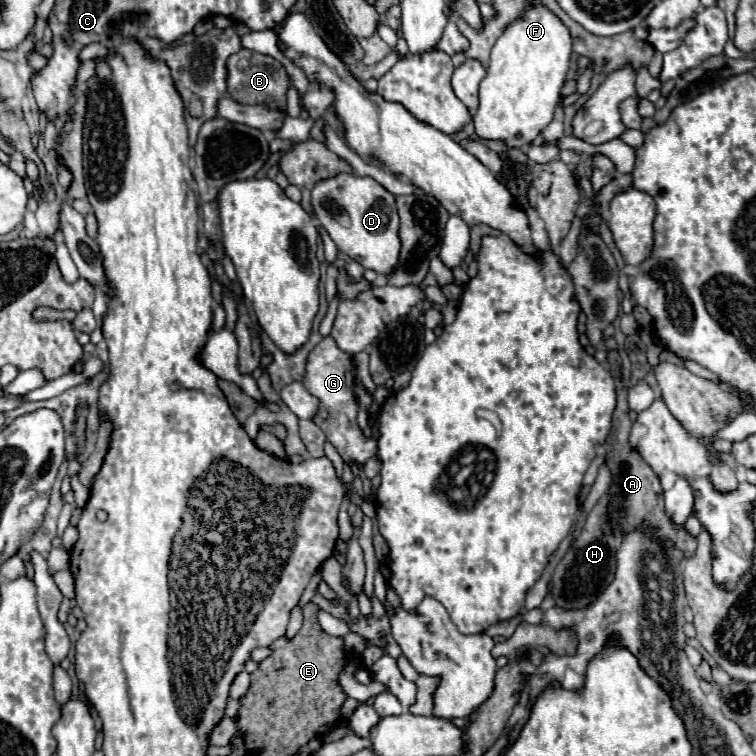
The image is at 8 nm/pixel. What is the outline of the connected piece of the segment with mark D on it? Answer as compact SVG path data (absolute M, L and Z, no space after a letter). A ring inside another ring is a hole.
M340 172L338 176L320 180L312 190L314 216L326 228L338 250L358 260L364 268L372 268L380 274L390 274L398 262L400 238L398 238L398 212L394 194L370 176L356 176Z

